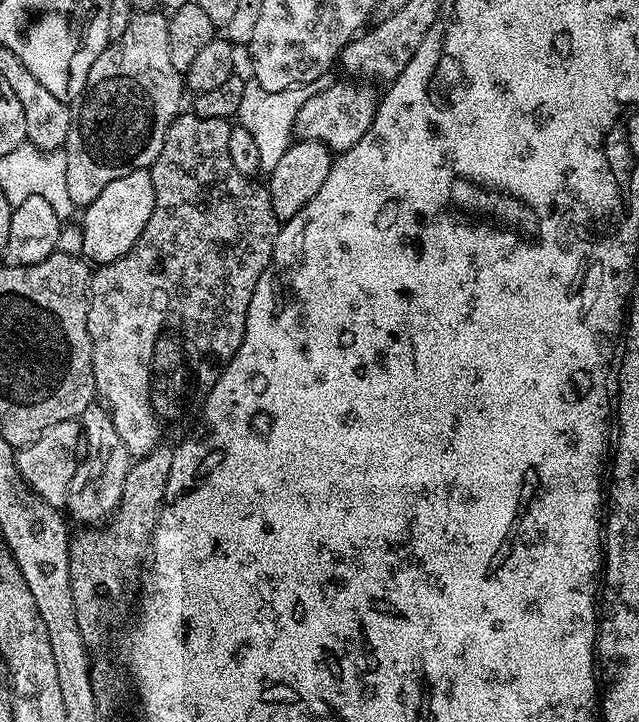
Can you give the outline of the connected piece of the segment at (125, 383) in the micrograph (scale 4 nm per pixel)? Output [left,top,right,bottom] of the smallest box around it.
[88,114,282,458]

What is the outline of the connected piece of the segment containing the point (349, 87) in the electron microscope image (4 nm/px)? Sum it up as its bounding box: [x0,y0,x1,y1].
[295,82,378,154]

